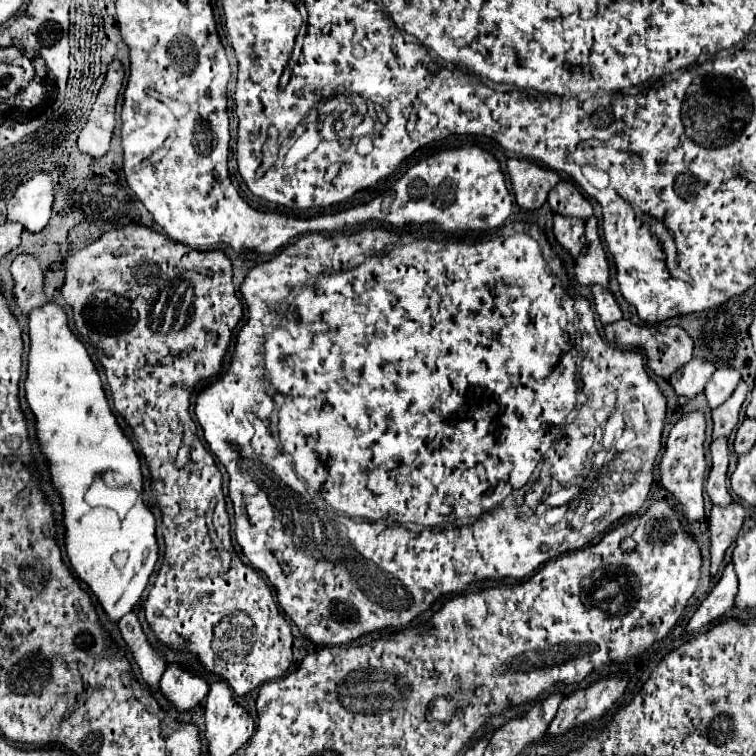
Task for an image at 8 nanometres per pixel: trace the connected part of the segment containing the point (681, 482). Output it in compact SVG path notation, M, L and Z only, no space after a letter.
M695 411L685 415L669 433L665 453L661 455L659 469L657 469L657 479L659 485L673 495L677 501L681 513L685 515L687 523L695 523L703 519L703 479L705 479L705 451L703 451L703 441L705 441L705 417L703 413Z

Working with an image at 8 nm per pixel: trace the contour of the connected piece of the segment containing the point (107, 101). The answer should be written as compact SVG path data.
M113 61L97 93L97 101L89 113L89 119L77 137L79 151L91 155L93 159L101 159L109 151L111 135L115 129L115 101L121 85L123 67L119 61Z

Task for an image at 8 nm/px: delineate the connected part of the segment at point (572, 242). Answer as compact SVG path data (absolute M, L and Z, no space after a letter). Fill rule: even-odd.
M555 215L555 221L553 221L555 239L565 251L569 251L569 255L573 259L579 257L579 253L585 245L583 227L585 227L585 223L579 221L579 219L569 219L569 217L563 217L563 215Z

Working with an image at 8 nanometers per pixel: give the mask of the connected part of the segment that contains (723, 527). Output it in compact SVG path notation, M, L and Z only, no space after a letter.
M731 503L727 507L713 507L709 517L709 541L711 541L711 577L715 577L723 565L725 551L737 539L741 525L745 519L745 511L739 503Z

